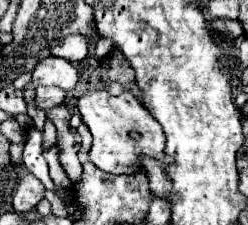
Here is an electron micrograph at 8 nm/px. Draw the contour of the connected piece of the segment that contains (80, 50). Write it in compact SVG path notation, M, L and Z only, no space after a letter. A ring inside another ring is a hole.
M81 34L68 36L53 48L53 56L55 54L71 62L81 62L87 56L87 38Z

